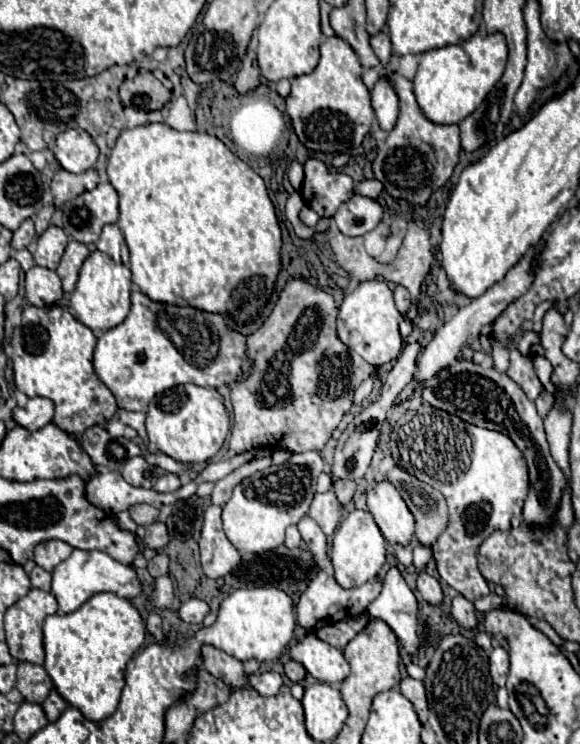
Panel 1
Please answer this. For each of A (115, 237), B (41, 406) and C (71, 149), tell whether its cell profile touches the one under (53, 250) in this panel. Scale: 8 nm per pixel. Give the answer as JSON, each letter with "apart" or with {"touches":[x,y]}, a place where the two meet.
{"A":"apart","B":"apart","C":"apart"}

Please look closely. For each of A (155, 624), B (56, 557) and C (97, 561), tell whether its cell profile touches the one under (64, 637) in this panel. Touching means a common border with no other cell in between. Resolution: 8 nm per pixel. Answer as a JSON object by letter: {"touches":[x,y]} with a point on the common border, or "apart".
{"A":{"touches":[145,627]},"B":"apart","C":{"touches":[91,597]}}

